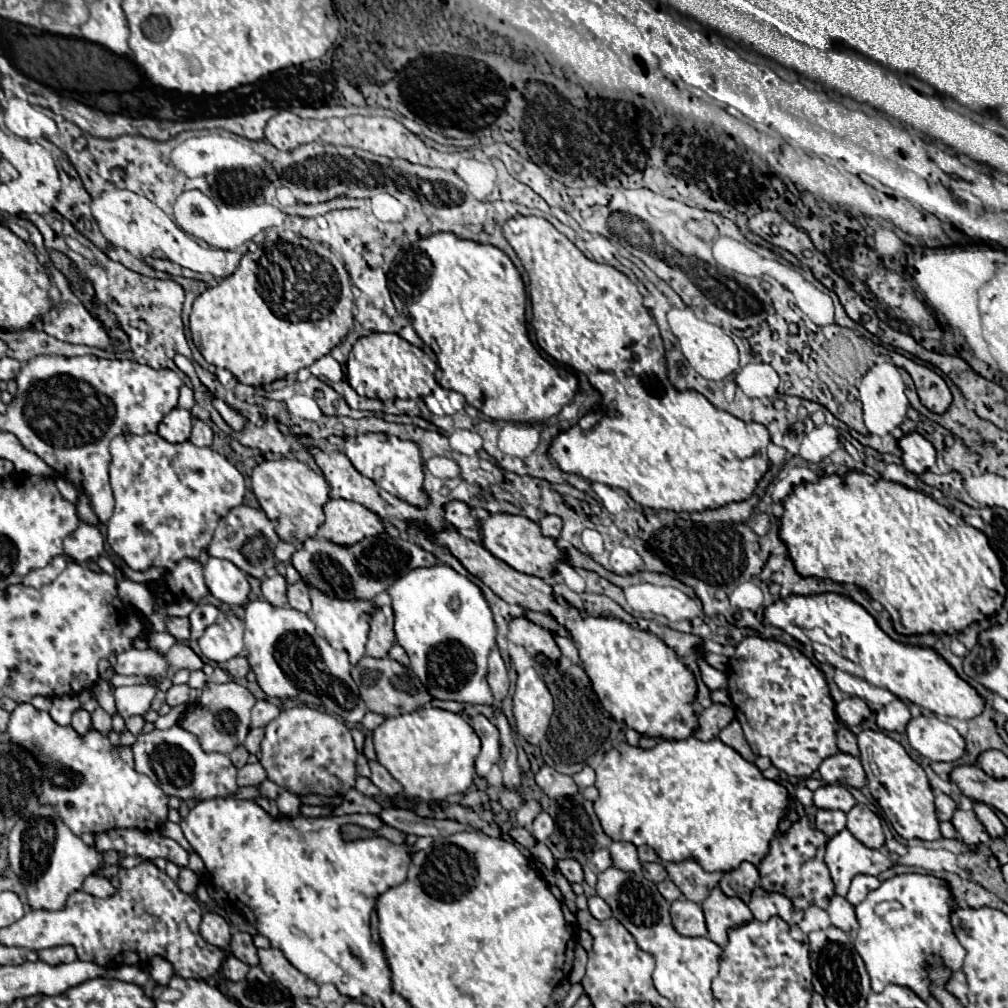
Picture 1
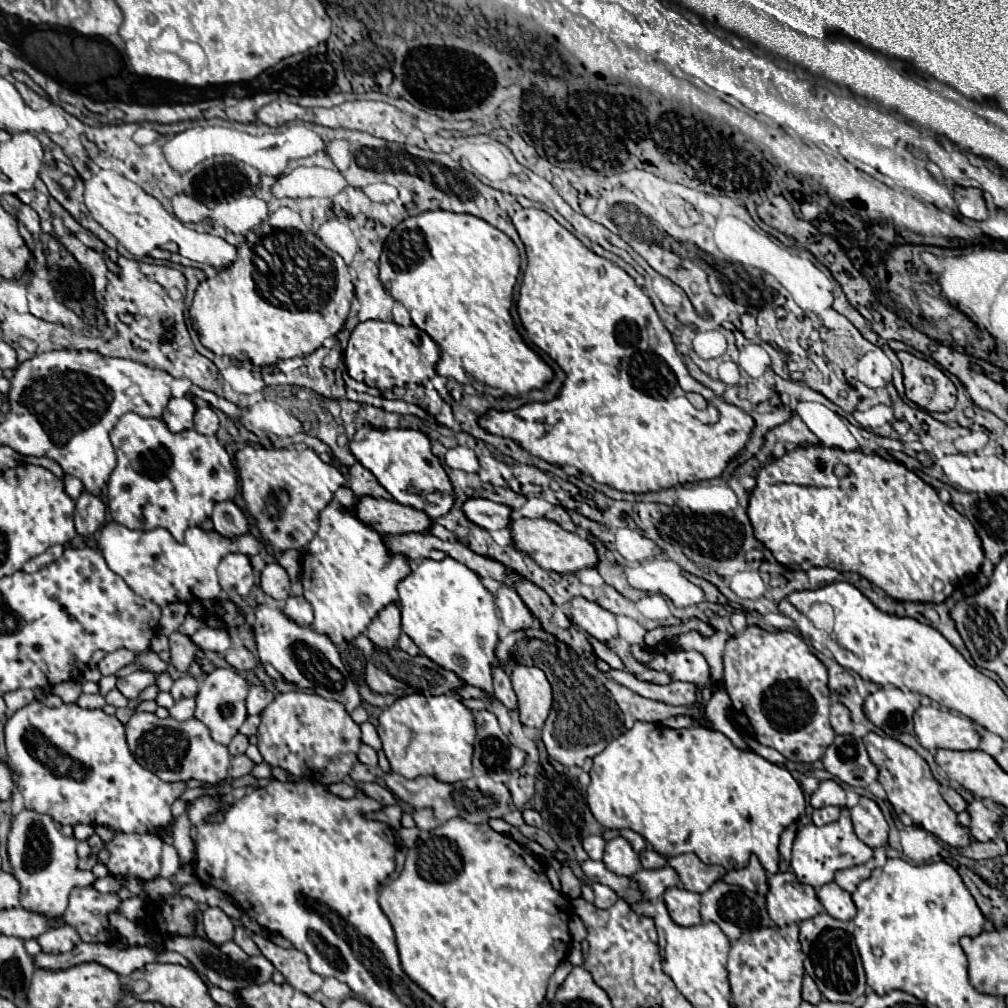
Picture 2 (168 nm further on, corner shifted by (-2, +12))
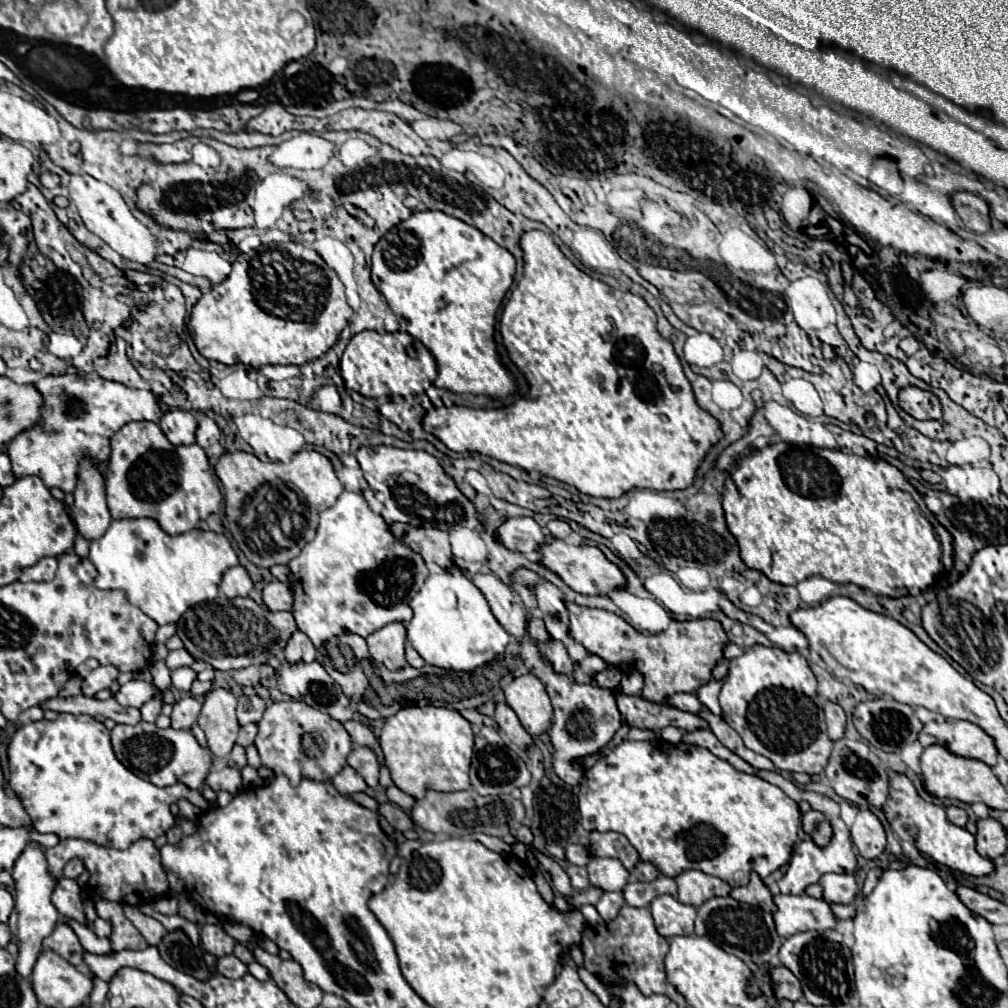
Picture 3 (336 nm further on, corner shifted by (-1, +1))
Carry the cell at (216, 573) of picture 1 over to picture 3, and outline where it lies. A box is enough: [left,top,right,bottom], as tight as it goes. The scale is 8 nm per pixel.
[219,565,253,599]

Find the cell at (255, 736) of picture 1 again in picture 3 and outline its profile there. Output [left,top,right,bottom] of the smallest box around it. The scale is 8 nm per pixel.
[237,725,257,747]

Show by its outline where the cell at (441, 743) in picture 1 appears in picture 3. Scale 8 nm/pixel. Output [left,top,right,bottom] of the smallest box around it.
[379,705,473,799]

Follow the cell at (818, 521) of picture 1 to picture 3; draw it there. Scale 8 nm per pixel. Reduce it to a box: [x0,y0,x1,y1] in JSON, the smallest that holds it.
[721,441,951,595]

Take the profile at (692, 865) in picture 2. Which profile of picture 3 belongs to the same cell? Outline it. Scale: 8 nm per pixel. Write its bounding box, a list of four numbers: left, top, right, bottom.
[675,871,731,907]

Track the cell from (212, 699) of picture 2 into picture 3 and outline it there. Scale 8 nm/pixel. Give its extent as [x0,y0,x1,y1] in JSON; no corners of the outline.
[197,689,239,757]

